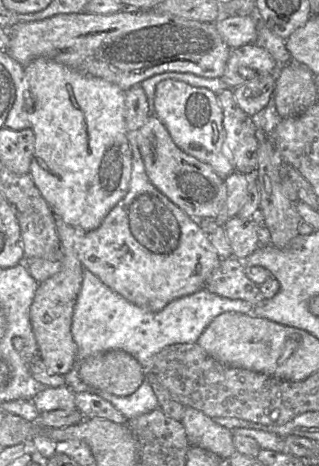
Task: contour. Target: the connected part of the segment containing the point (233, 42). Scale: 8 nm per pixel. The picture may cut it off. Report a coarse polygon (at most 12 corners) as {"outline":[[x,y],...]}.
{"outline":[[257,16],[215,23],[227,45],[257,43]]}

